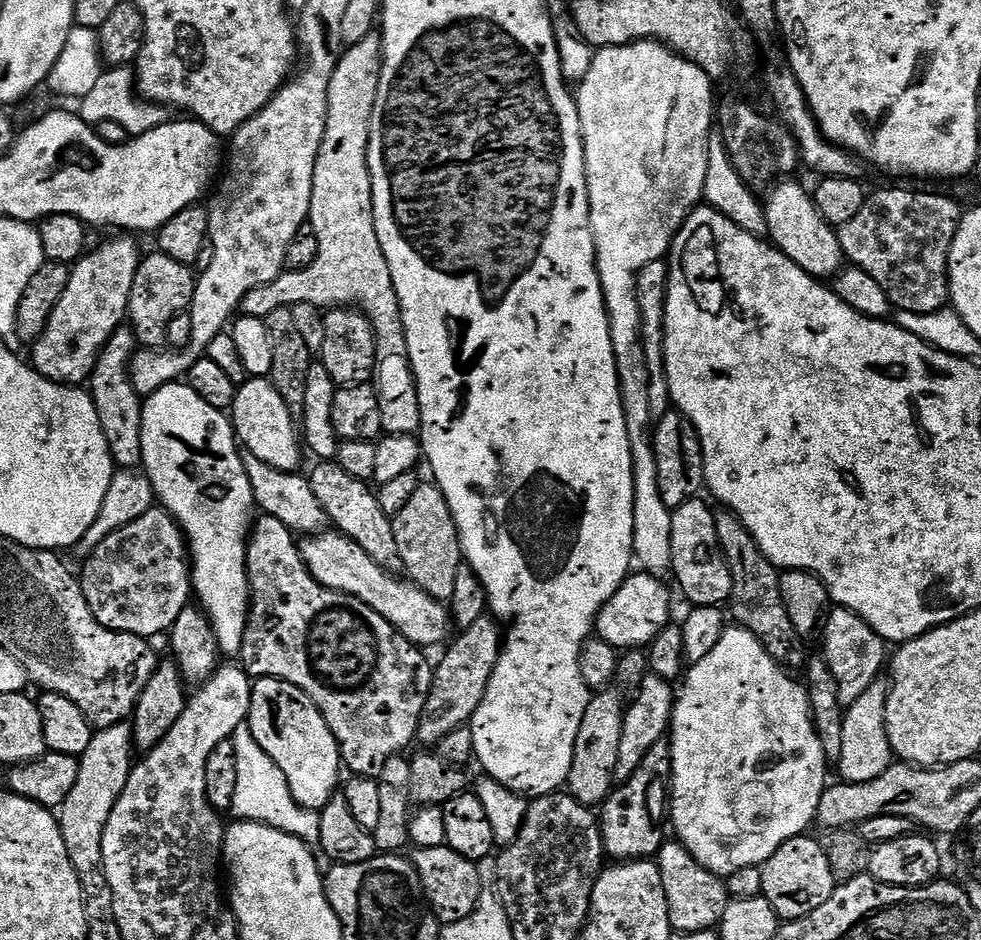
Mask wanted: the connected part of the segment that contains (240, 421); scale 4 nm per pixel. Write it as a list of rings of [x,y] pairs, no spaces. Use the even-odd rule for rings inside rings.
[[[249,378],[239,385],[230,409],[230,419],[237,441],[252,460],[279,472],[295,473],[299,469],[296,467],[300,464],[302,444],[298,439],[298,424],[282,402],[282,394],[278,394],[271,379]]]

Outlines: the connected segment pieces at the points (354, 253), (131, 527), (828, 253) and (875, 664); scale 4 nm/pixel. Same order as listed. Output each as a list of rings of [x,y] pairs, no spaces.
[[[373,34],[362,38],[352,48],[344,48],[336,61],[336,69],[328,83],[328,117],[326,134],[318,150],[314,166],[314,186],[310,202],[310,231],[318,238],[318,258],[301,272],[280,273],[280,276],[266,286],[258,286],[246,294],[239,311],[245,316],[265,317],[279,308],[291,308],[293,304],[313,304],[321,310],[331,310],[347,306],[364,313],[372,329],[376,331],[376,374],[374,387],[378,394],[378,406],[382,410],[382,426],[390,436],[411,436],[420,431],[420,403],[416,379],[412,373],[412,363],[406,346],[406,330],[402,322],[402,309],[398,294],[394,290],[394,278],[390,278],[390,266],[382,254],[378,242],[376,223],[372,214],[372,183],[368,169],[368,138],[370,136],[370,114],[374,110],[374,98],[380,85],[382,53],[380,37]]]
[[[154,506],[142,514],[142,518],[107,536],[83,564],[84,573],[79,573],[78,579],[80,589],[84,591],[84,597],[90,606],[90,614],[94,614],[98,624],[112,632],[153,638],[159,632],[167,633],[178,614],[189,607],[193,591],[190,564],[186,559],[186,538],[176,521],[159,507]]]
[[[780,182],[771,189],[764,204],[764,213],[768,223],[767,235],[771,243],[780,249],[786,258],[790,258],[802,270],[817,278],[835,277],[845,267],[844,251],[840,245],[837,229],[828,224],[816,208],[813,193],[800,184]]]
[[[839,606],[833,607],[832,613],[828,616],[828,621],[824,627],[824,637],[822,640],[824,643],[824,650],[822,650],[822,657],[828,664],[828,668],[832,671],[833,680],[837,683],[837,697],[841,702],[841,705],[847,706],[858,702],[858,694],[865,692],[871,684],[877,683],[878,677],[876,676],[880,672],[880,667],[885,667],[886,656],[884,660],[884,648],[886,649],[885,641],[881,640],[868,623],[858,614],[854,614],[848,608],[841,608]]]

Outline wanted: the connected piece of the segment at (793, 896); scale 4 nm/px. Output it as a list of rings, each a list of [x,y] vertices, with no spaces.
[[[805,834],[790,838],[767,862],[760,868],[762,874],[762,894],[774,906],[781,921],[800,920],[809,916],[838,886],[834,874],[830,870],[830,862],[824,853],[823,843],[819,839],[811,840],[811,835]]]

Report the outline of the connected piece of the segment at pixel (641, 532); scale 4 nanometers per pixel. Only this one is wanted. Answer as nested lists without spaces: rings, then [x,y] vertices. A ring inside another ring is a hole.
[[[637,40],[620,48],[601,48],[593,55],[584,80],[574,92],[584,139],[584,161],[588,175],[588,217],[596,247],[596,269],[604,295],[604,308],[610,322],[610,342],[616,355],[620,379],[620,397],[632,443],[634,470],[634,560],[649,574],[667,573],[672,566],[670,526],[672,512],[662,502],[658,490],[658,462],[654,458],[650,423],[650,396],[644,354],[640,350],[640,311],[636,294],[636,276],[650,262],[667,257],[672,240],[690,213],[701,207],[706,186],[708,135],[714,131],[712,77],[679,52],[673,52],[659,40]]]

